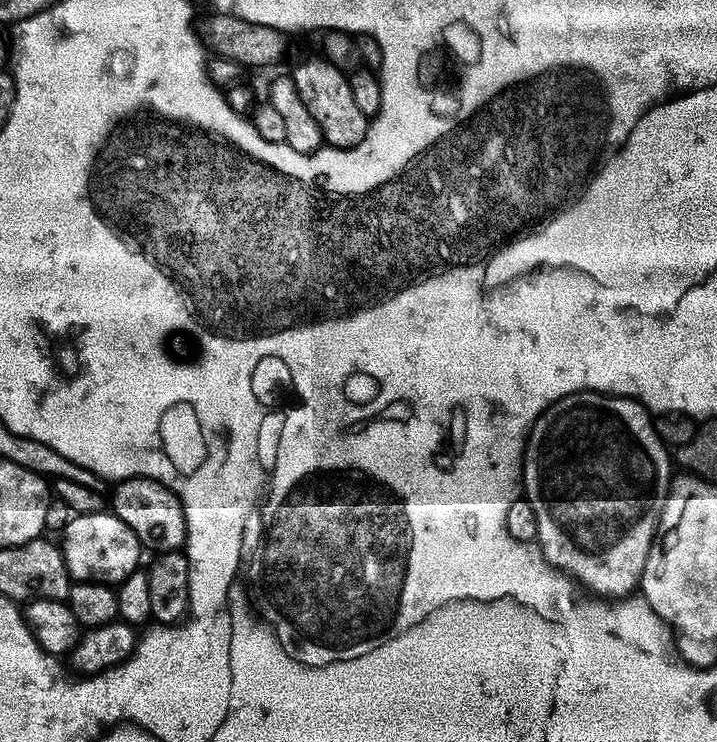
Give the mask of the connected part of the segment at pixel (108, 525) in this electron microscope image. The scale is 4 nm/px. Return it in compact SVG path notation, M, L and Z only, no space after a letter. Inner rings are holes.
M111 511L73 515L72 521L64 527L62 539L64 561L73 581L92 580L95 584L119 586L131 572L141 567L140 539Z

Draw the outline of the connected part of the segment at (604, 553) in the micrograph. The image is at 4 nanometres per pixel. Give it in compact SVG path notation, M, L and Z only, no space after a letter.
M576 392L572 396L564 396L556 404L550 405L537 418L528 434L528 442L524 446L524 470L522 473L522 492L534 510L537 522L535 543L552 567L572 577L581 589L600 598L628 598L639 589L640 579L644 573L646 560L656 541L656 527L660 525L662 510L666 506L668 491L674 479L673 461L669 449L660 435L656 433L656 425L647 408L639 400L627 400L624 396L610 396L602 392Z

